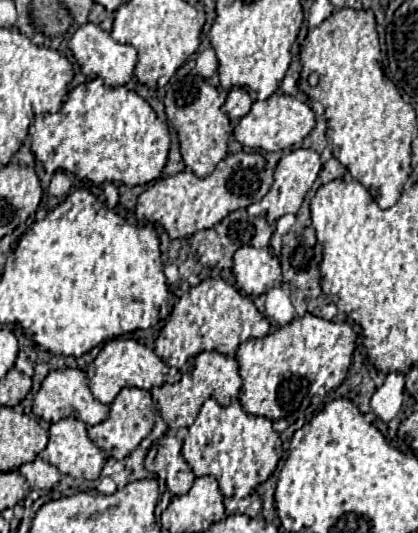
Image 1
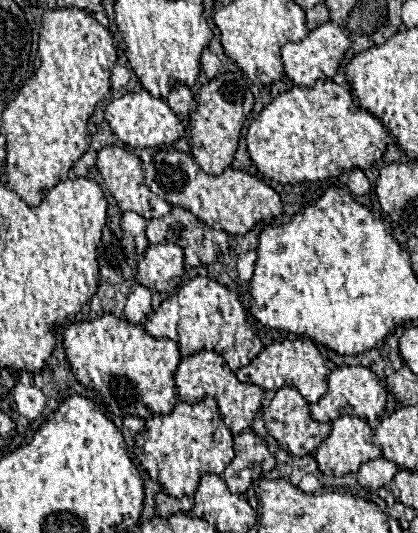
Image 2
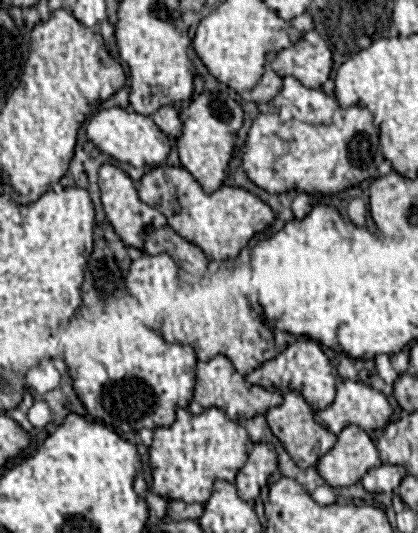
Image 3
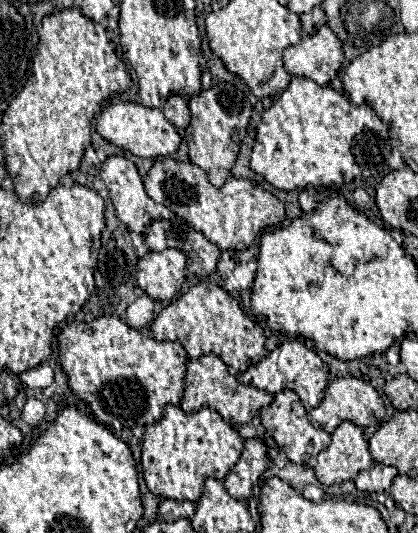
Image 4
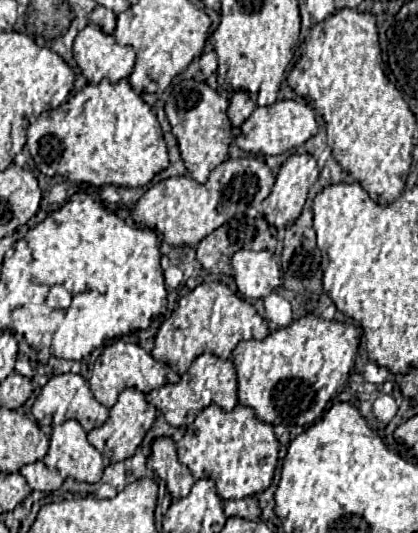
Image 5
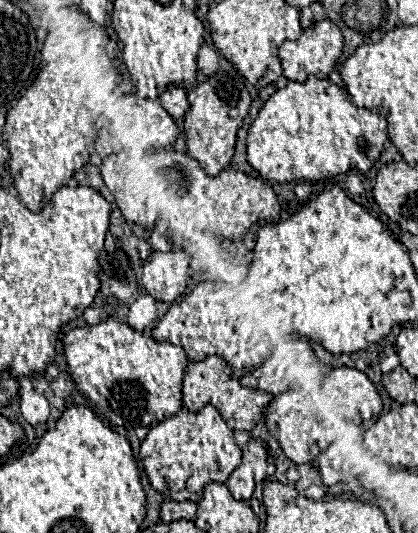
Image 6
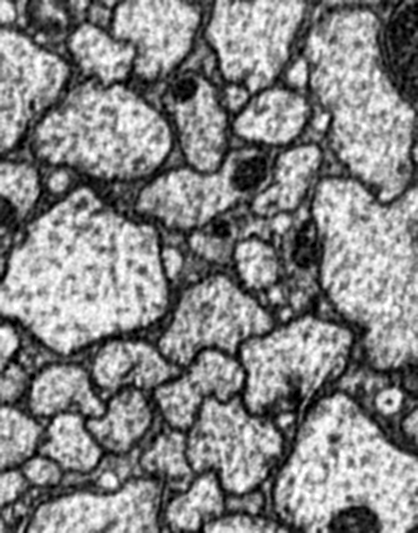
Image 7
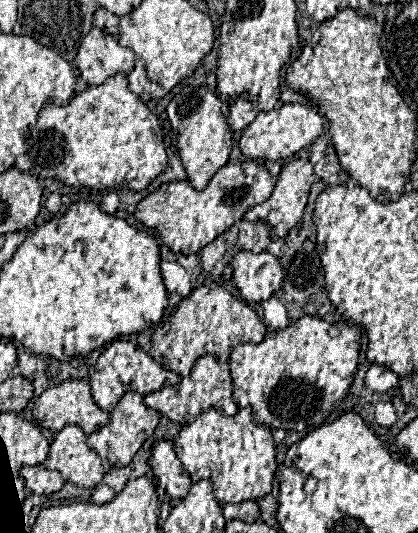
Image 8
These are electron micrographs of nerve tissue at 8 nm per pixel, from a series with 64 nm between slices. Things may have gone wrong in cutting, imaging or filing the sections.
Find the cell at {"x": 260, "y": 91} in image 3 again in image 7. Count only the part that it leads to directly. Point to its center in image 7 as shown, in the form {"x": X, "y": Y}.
{"x": 163, "y": 28}

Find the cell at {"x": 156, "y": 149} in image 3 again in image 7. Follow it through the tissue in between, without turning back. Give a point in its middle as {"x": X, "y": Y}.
{"x": 276, "y": 116}

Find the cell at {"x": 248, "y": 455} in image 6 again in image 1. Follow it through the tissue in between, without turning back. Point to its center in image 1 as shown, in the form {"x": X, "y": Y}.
{"x": 164, "y": 460}

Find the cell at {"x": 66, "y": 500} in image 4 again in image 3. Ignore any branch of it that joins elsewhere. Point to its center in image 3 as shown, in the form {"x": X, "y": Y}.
{"x": 85, "y": 493}

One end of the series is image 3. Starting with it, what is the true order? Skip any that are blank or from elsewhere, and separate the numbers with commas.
3, 8, 4, 5, 6, 1, 2, 7

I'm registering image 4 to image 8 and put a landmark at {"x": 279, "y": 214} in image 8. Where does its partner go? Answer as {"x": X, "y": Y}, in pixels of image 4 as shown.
{"x": 138, "y": 214}

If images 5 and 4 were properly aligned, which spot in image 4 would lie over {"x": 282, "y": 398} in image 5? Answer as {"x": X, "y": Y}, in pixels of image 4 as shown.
{"x": 135, "y": 398}

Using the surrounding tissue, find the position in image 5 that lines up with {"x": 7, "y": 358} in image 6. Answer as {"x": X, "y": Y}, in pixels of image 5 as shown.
{"x": 413, "y": 354}

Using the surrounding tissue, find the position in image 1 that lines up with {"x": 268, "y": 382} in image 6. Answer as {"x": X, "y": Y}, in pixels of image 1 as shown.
{"x": 153, "y": 379}

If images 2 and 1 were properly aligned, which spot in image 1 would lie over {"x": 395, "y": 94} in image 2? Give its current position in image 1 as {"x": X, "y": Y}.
{"x": 22, "y": 94}

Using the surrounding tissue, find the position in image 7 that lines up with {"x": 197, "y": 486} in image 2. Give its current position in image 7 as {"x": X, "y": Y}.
{"x": 220, "y": 486}

